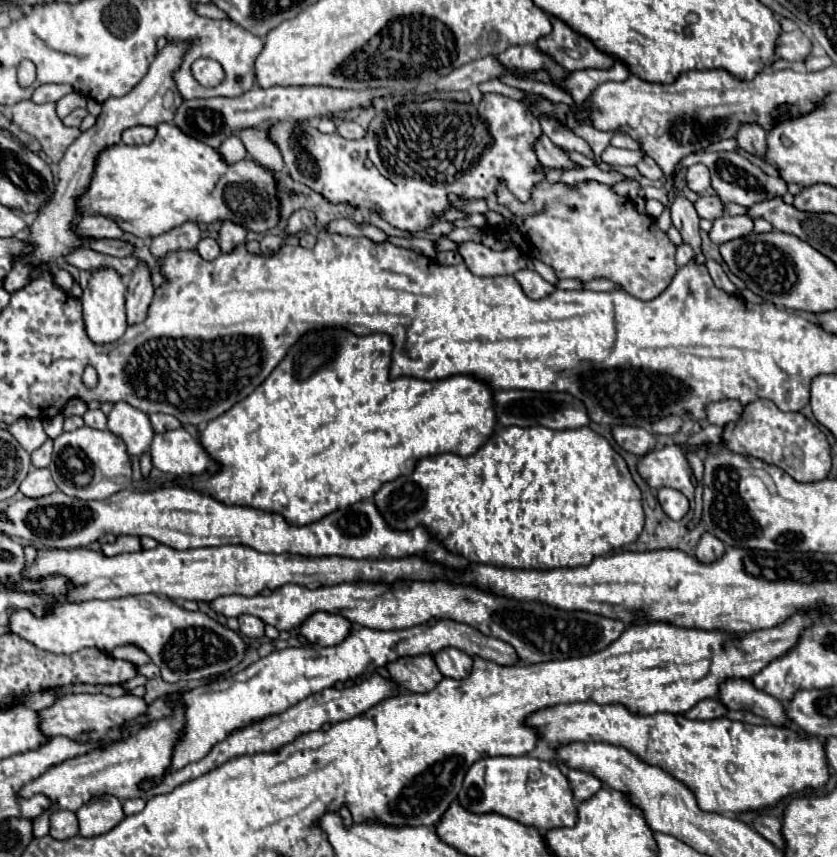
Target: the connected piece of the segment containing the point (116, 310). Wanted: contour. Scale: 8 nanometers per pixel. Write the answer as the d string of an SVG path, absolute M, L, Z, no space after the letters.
M100 267L92 271L92 277L88 281L88 287L82 295L82 307L84 307L84 321L88 337L94 343L112 343L126 331L126 307L124 307L124 281L120 273L112 267Z

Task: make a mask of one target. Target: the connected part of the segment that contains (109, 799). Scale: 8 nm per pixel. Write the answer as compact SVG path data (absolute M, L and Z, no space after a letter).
M102 795L76 811L82 837L96 837L114 829L126 815L122 811L122 801L112 795Z

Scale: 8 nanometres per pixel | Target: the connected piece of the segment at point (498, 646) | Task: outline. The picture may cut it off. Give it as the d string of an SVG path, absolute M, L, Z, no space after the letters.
M436 621L434 625L416 625L410 629L396 631L376 631L362 625L354 625L348 637L334 647L290 647L282 651L274 651L268 657L252 663L244 671L230 675L220 681L204 683L194 687L190 693L182 695L182 703L186 707L186 727L180 743L174 749L172 769L182 769L192 761L200 761L218 741L224 741L234 729L246 727L250 721L260 721L268 715L276 715L286 711L290 705L306 699L310 693L332 687L338 681L356 679L362 673L370 673L386 663L404 657L404 655L434 655L444 647L456 647L466 651L470 657L482 657L500 665L518 663L514 649L496 639L486 637L474 627L456 621Z

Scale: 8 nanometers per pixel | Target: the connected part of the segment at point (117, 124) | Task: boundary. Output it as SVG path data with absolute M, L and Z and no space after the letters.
M168 41L164 45L162 51L158 51L156 59L150 63L148 73L142 77L142 81L124 97L112 97L106 99L102 103L102 113L96 117L94 127L90 127L88 131L80 133L80 137L66 149L62 161L58 163L58 181L56 181L56 191L50 199L48 205L44 205L38 211L36 221L30 225L28 231L28 241L36 247L36 251L24 259L16 261L16 267L8 273L8 277L4 279L4 289L6 291L18 291L20 287L24 287L24 283L32 281L30 277L30 269L32 265L38 265L42 261L50 263L60 255L70 253L74 247L84 245L84 247L96 247L96 251L106 253L106 255L116 255L116 257L132 257L134 255L134 245L128 241L114 241L114 239L100 239L100 241L82 241L76 239L76 235L72 235L72 223L78 219L76 213L76 195L80 195L84 191L84 187L88 185L88 179L92 177L94 165L96 165L96 155L110 145L120 143L120 135L124 129L134 127L134 125L150 125L156 127L160 123L170 123L172 115L176 111L176 107L182 103L182 95L176 89L174 83L174 73L178 71L178 67L182 65L182 59L186 55L186 51L192 47L192 41Z

